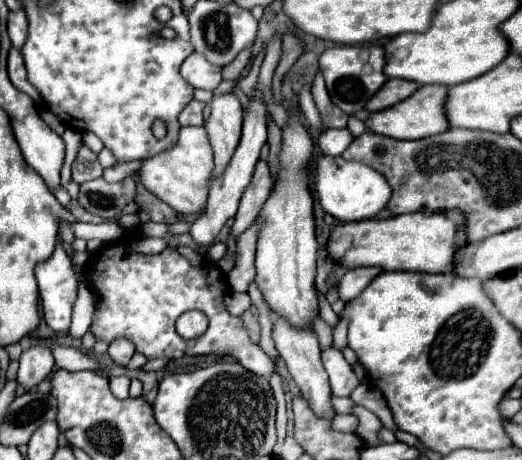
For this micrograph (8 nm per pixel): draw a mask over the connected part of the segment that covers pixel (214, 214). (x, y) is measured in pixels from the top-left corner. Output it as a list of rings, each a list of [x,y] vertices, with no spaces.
[[[257,91],[259,99],[251,99],[249,103],[249,109],[245,111],[245,119],[243,119],[243,135],[241,135],[241,141],[239,141],[239,147],[229,163],[229,167],[225,169],[225,173],[213,181],[211,189],[209,189],[209,199],[207,199],[207,207],[205,211],[199,215],[199,219],[191,225],[191,237],[201,245],[201,247],[207,247],[207,245],[213,245],[217,233],[221,231],[221,227],[225,225],[225,221],[229,217],[235,217],[237,213],[237,205],[239,205],[239,199],[241,199],[241,193],[245,191],[245,187],[249,185],[251,181],[251,175],[253,175],[253,169],[259,161],[259,151],[261,147],[267,143],[267,123],[265,123],[265,113],[267,113],[267,107],[261,99],[261,93]]]

